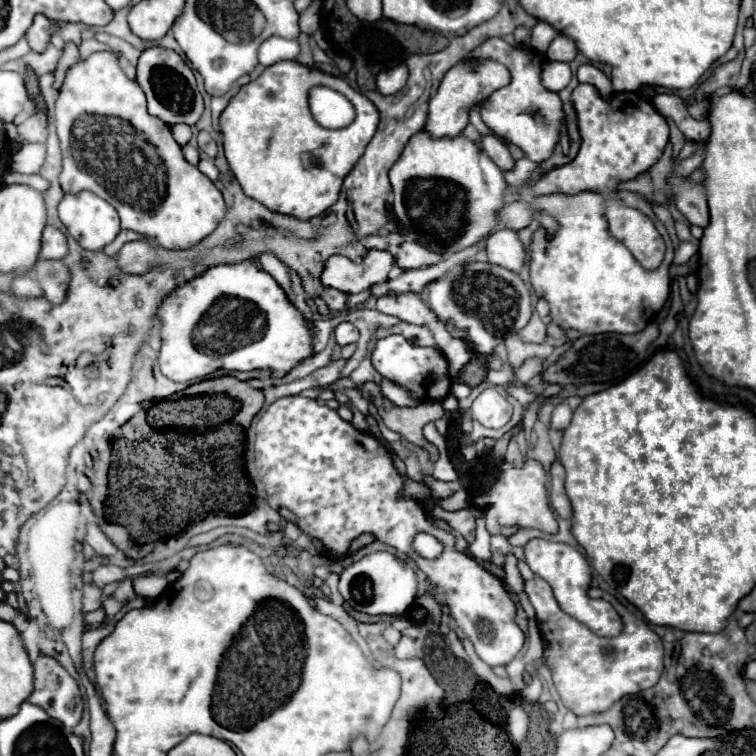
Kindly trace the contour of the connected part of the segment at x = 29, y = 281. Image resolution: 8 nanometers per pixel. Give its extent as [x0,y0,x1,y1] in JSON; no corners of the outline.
[12,276,44,298]

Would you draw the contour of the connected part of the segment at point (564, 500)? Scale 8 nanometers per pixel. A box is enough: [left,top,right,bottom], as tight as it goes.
[550,462,572,518]

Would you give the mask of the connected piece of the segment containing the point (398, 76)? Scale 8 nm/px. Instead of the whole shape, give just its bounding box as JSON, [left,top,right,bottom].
[376,64,408,96]

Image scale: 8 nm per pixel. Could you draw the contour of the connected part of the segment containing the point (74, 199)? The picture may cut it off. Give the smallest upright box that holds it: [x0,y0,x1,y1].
[58,192,120,250]

